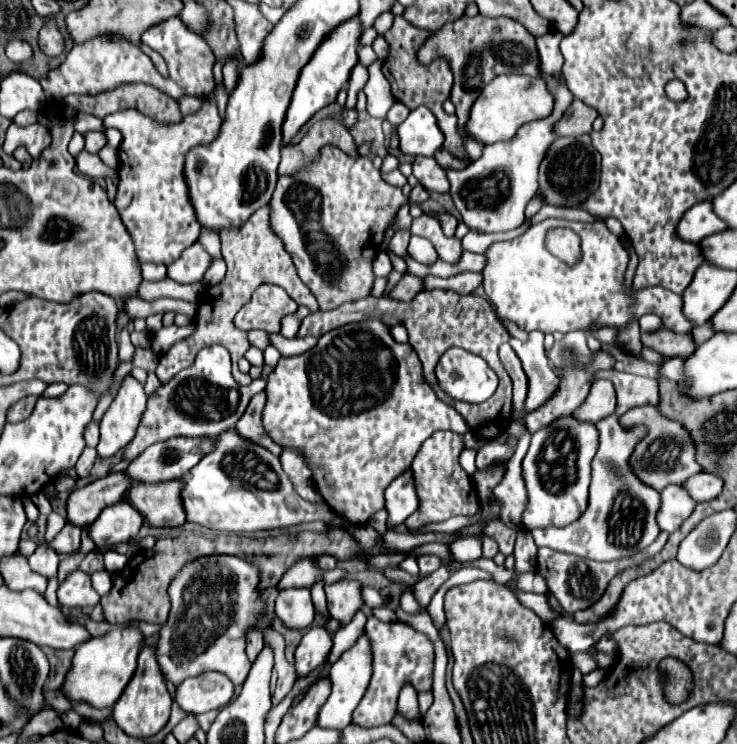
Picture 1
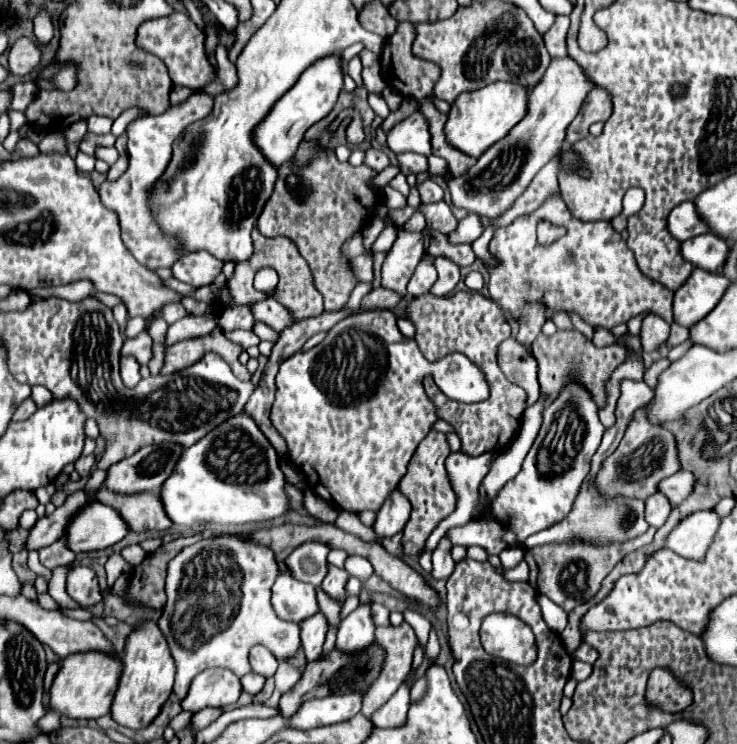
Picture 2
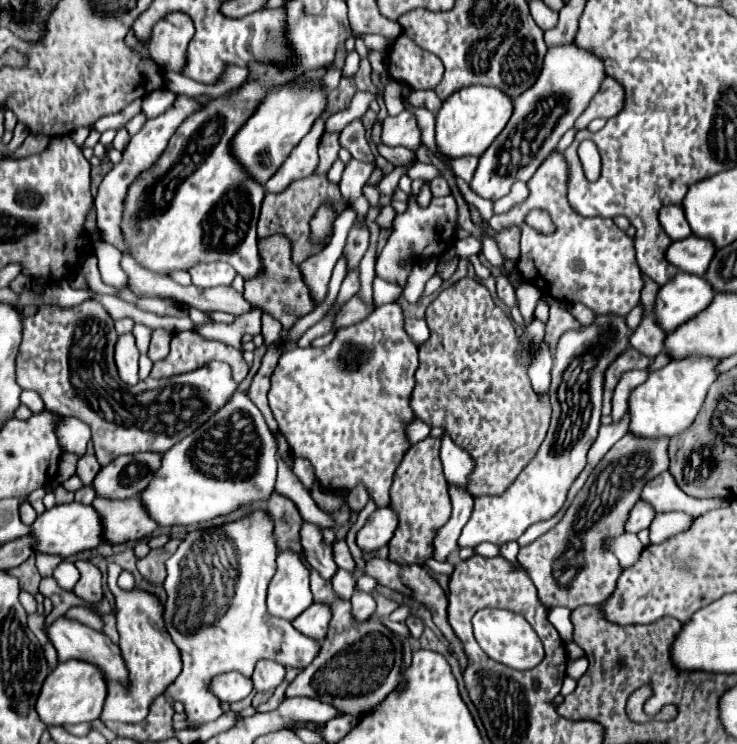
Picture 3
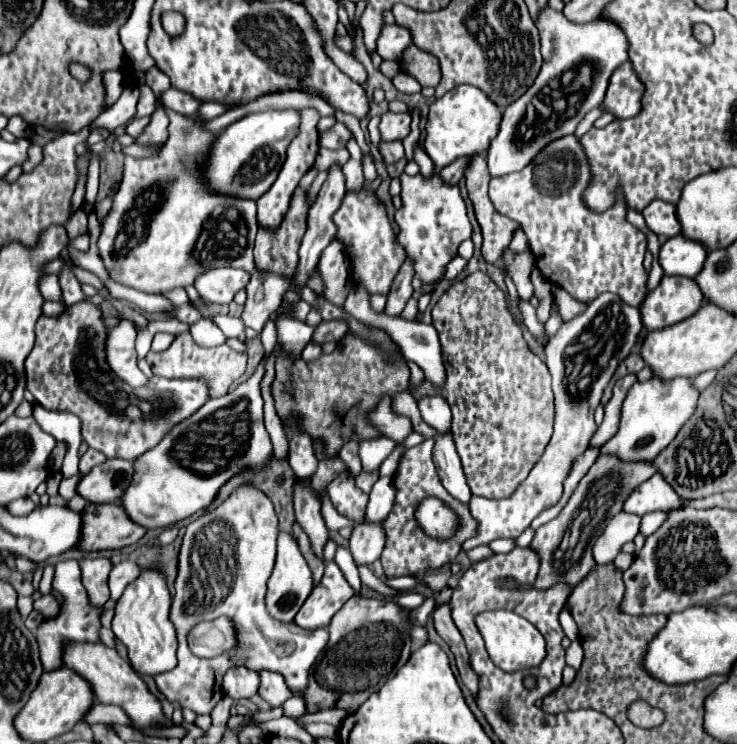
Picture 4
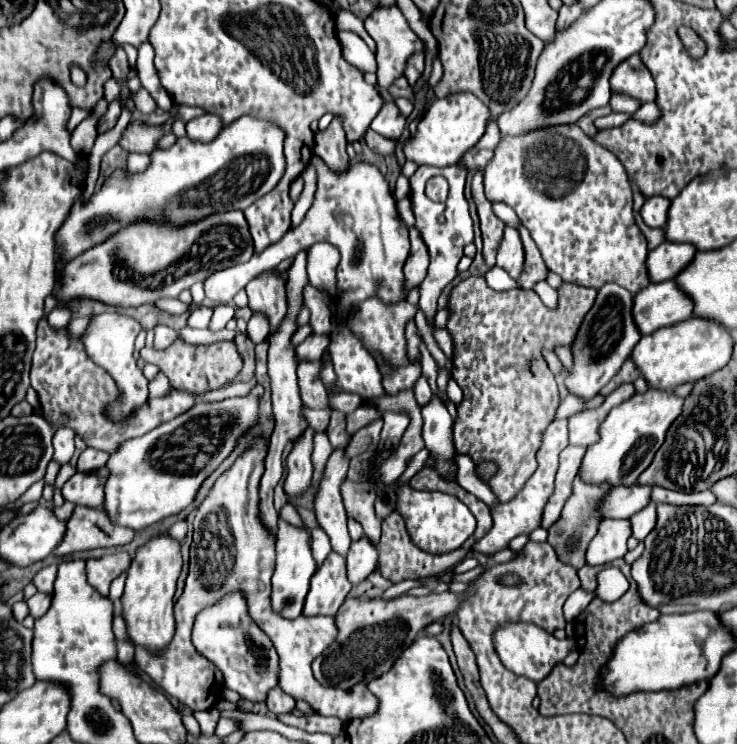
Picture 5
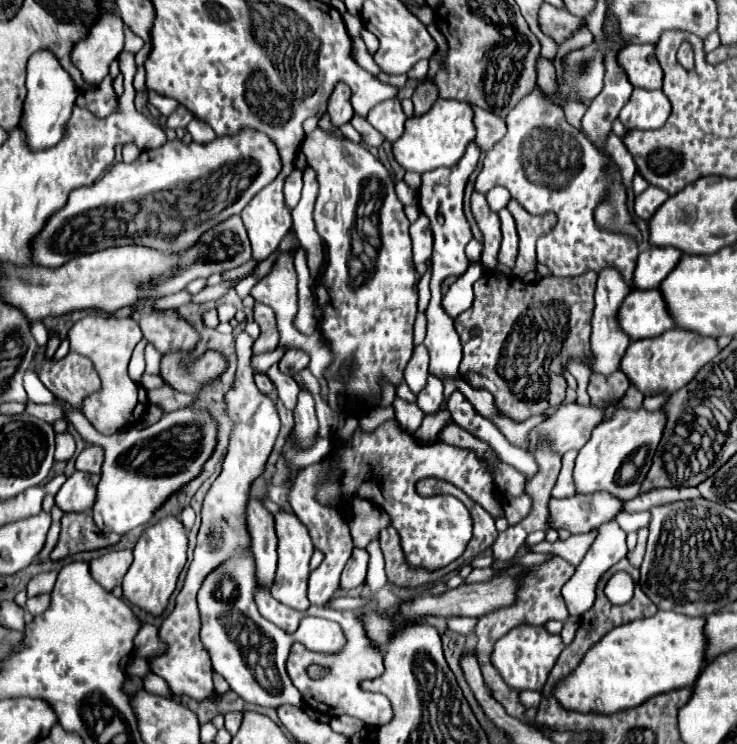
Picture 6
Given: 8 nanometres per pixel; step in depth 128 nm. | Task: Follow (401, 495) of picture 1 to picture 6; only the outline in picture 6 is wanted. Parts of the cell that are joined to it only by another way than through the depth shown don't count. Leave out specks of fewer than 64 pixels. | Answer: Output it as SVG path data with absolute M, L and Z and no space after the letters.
M354 548L354 552L352 552L344 572L342 572L340 588L352 590L352 588L364 584L364 580L366 580L366 566L368 566L368 552L362 550L362 548Z

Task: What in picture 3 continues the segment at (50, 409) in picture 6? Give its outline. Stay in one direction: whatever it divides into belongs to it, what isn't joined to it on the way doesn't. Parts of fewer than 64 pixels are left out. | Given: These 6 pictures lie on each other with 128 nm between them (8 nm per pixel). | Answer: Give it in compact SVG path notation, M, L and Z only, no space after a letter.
M88 300L84 304L72 306L72 308L58 308L58 306L40 306L36 316L24 318L24 336L20 344L20 356L16 358L16 380L20 388L34 390L42 398L52 396L50 404L44 400L46 410L62 414L62 416L74 416L86 422L92 428L92 444L96 450L96 458L100 464L108 464L120 454L136 454L136 452L166 452L176 440L182 440L184 436L192 434L216 408L222 408L232 392L236 390L236 382L230 376L230 368L224 362L212 362L204 368L198 368L196 372L172 376L172 378L160 378L160 380L142 380L138 386L126 386L116 370L114 370L114 358L110 356L110 350L114 350L116 344L116 330L114 320L110 314L94 300Z

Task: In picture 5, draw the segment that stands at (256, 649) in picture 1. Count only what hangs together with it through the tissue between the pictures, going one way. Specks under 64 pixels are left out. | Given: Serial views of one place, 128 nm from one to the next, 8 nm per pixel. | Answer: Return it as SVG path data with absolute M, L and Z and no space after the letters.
M274 688L274 690L268 694L266 706L268 706L270 712L274 712L276 716L278 716L278 714L292 714L292 710L296 708L296 700L292 700L292 696L288 696L286 692L282 692L280 688Z

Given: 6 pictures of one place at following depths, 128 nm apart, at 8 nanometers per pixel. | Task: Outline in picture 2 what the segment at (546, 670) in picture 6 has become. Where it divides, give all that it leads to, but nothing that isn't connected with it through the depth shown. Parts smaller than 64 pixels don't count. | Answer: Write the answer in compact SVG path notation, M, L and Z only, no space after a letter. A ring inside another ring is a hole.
M506 612L488 614L482 620L480 640L490 656L522 666L532 664L538 654L536 638L528 624ZM574 662L571 667L571 677L574 680L584 680L584 678L588 678L590 676L590 672L592 672L592 666L590 664L584 664L584 662Z

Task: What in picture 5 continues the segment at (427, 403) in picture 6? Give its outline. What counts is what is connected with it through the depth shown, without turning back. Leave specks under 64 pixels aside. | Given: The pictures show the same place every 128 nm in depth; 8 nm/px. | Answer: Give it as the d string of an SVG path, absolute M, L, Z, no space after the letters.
M432 394L430 402L422 406L424 418L424 442L430 450L430 456L436 458L436 470L446 480L454 480L456 462L454 462L454 444L452 444L452 418L440 400L438 394Z

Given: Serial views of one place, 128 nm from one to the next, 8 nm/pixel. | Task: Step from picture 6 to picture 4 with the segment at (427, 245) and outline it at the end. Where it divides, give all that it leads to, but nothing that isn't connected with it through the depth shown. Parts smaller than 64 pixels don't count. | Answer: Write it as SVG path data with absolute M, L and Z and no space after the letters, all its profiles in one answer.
M408 258L404 262L404 266L400 268L398 276L394 278L394 284L392 284L392 290L388 294L388 308L386 308L386 314L390 316L398 316L406 302L410 300L414 288L412 288L412 278L414 278L414 260Z

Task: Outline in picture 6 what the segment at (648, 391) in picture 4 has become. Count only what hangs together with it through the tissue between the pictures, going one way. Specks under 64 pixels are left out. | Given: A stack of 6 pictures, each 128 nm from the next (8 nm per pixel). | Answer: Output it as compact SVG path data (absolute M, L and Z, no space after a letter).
M616 410L616 414L592 430L592 438L578 452L574 466L574 484L578 494L608 492L626 502L640 494L640 486L652 466L656 446L664 428L664 412Z

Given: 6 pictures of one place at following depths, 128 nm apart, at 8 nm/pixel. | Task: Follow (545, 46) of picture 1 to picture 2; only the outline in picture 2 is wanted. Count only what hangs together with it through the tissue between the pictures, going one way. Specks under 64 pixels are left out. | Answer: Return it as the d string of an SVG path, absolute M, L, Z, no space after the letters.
M556 16L554 26L544 34L544 42L546 42L546 48L548 48L552 58L568 56L568 48L566 48L568 26L570 26L570 18L568 16Z

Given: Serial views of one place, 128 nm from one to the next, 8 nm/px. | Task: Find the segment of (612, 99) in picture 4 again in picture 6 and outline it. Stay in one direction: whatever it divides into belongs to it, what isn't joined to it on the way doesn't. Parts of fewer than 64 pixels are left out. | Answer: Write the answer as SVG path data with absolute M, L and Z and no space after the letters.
M630 44L620 52L620 64L628 72L632 86L662 88L662 66L656 58L656 44Z

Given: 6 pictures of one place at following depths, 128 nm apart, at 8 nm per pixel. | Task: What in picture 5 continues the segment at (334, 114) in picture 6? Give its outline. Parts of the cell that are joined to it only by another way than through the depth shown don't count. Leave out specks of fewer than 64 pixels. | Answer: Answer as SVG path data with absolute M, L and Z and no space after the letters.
M334 116L330 126L322 134L316 134L314 152L328 160L330 168L334 170L344 170L348 166L350 158L346 154L346 132L342 128L342 116Z

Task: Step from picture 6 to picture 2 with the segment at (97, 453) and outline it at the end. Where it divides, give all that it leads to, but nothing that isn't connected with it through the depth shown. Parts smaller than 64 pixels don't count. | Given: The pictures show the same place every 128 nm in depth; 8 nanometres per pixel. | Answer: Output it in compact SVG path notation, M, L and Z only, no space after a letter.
M90 454L90 456L84 456L84 458L78 458L78 460L76 460L76 472L78 472L82 478L90 476L90 470L92 470L94 462L96 462L94 454Z

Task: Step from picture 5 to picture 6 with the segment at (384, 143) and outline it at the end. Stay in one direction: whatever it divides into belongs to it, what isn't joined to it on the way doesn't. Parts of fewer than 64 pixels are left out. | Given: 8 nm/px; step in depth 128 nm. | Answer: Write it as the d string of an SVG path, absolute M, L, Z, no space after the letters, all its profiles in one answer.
M354 114L350 122L352 122L352 126L360 134L364 144L374 148L381 147L385 138L370 124L370 122L368 122L368 120L366 120L366 116Z

